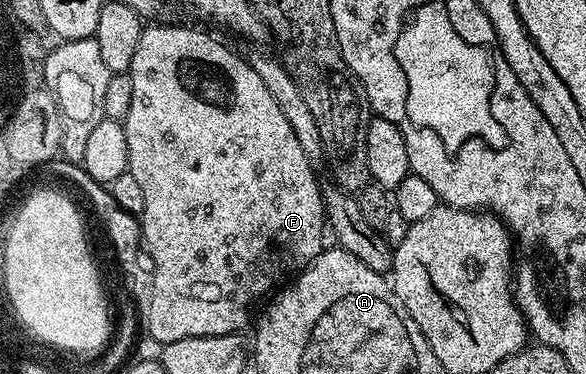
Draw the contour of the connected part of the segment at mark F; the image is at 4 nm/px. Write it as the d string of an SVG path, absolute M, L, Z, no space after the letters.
M155 24L144 27L137 42L137 54L131 63L133 82L133 102L129 114L122 121L125 142L129 142L129 166L127 171L137 178L145 206L141 213L142 247L146 255L151 255L149 264L155 269L151 272L151 309L147 312L147 332L150 339L161 342L181 342L181 338L194 336L216 336L217 334L238 333L251 316L251 307L278 282L282 276L298 274L312 264L321 252L321 226L325 223L323 188L315 177L313 162L301 150L293 126L281 114L281 106L269 94L265 82L257 75L257 70L246 59L230 52L219 40L214 40L199 28L178 28L175 24Z

